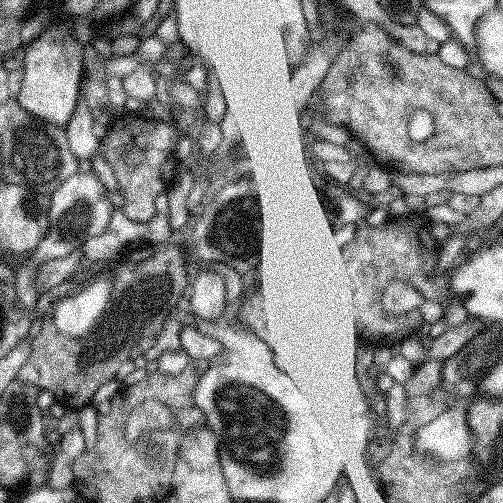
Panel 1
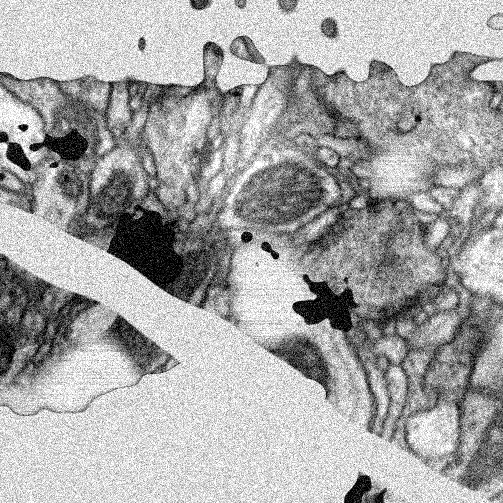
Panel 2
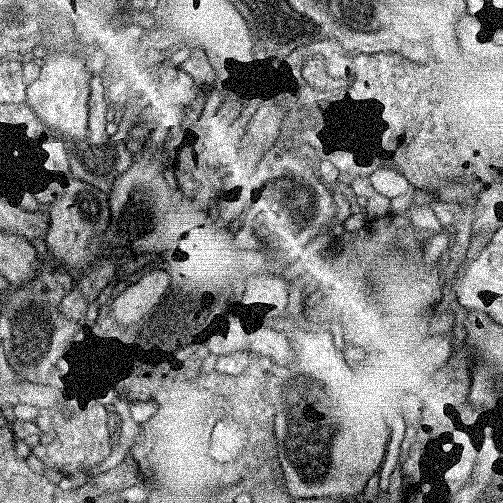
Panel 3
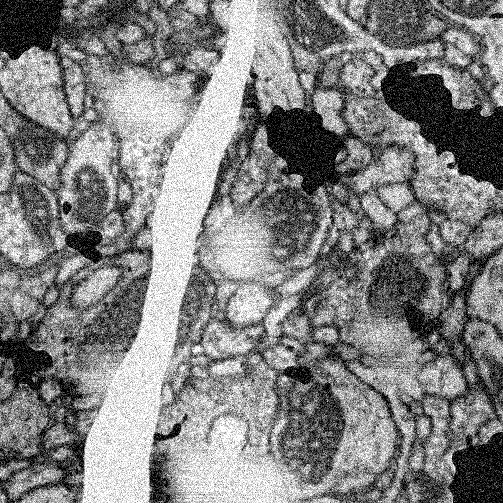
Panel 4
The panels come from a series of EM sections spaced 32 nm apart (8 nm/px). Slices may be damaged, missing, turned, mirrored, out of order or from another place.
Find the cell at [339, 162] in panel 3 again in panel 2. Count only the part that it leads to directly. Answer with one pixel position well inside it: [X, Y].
[351, 150]

